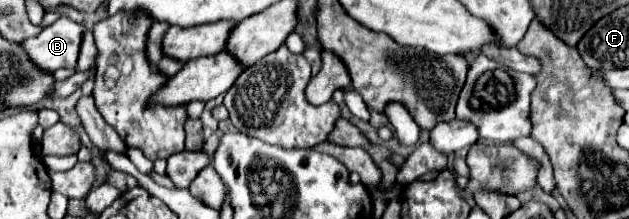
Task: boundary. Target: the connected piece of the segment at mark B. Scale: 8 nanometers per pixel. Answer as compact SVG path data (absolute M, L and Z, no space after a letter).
M58 18L46 26L38 36L20 42L32 64L42 72L56 72L58 68L76 68L84 28L70 18Z

